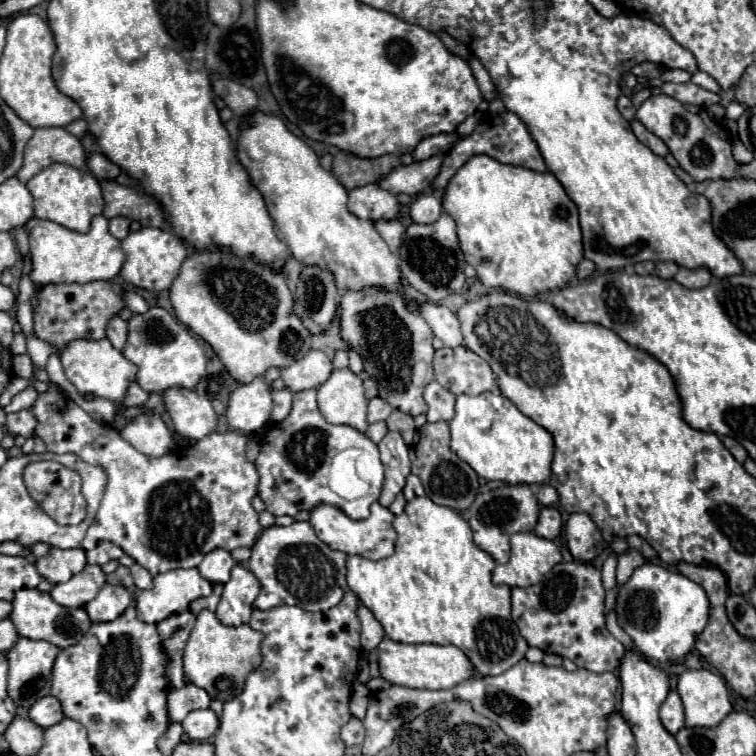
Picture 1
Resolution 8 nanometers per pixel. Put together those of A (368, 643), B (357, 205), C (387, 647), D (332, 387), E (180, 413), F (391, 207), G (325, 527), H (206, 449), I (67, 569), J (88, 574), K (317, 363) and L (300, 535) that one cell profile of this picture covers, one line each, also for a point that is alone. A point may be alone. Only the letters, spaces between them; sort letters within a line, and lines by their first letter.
A
B F
C
D
E
G
H
I
J
K
L

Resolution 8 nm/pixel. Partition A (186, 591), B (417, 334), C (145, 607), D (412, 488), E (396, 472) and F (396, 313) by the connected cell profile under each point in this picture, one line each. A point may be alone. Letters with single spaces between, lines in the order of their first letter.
A C
B F
D
E

